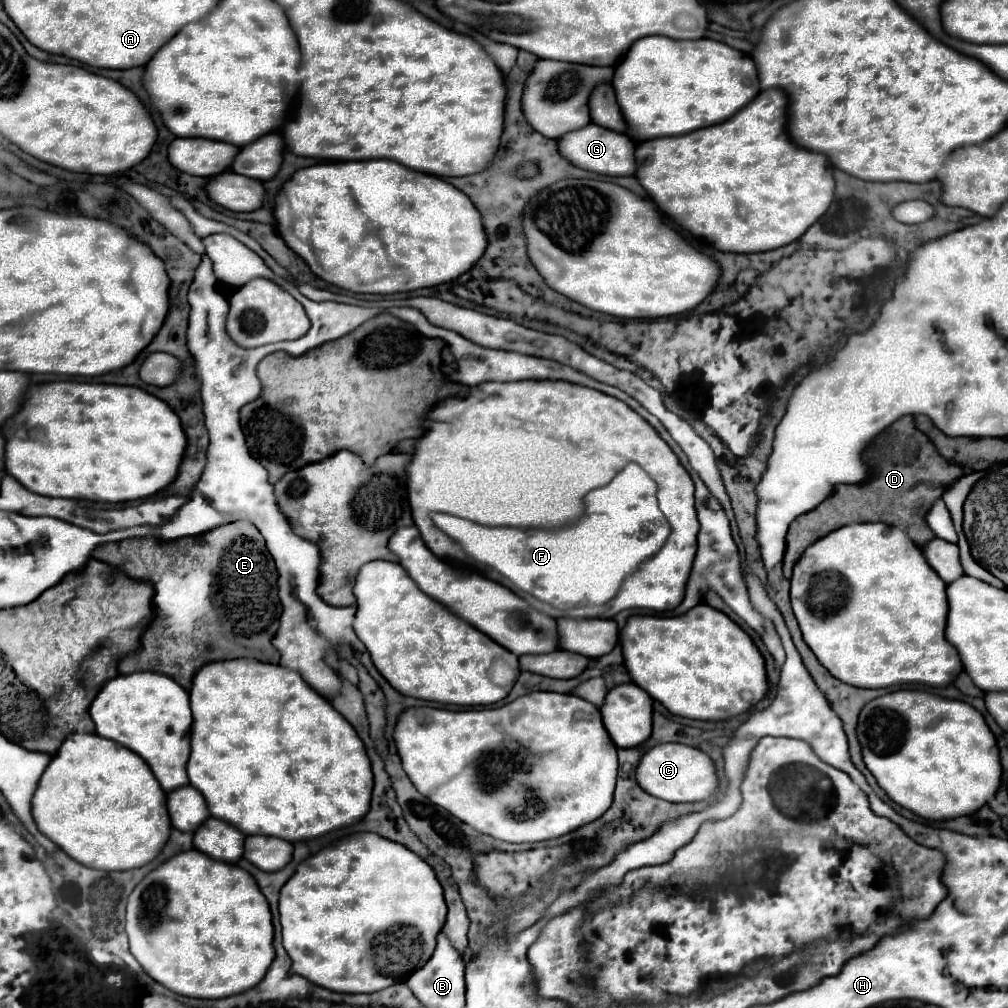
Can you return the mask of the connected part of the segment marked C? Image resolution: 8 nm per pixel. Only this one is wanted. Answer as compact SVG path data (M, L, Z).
M662 743L652 747L640 759L640 765L636 769L636 779L646 793L672 803L706 801L718 791L718 775L716 775L714 761L704 751L682 743Z

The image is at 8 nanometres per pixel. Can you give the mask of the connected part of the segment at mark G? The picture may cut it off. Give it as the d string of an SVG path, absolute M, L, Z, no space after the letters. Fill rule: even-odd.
M594 123L582 127L582 129L576 129L574 133L566 133L562 139L558 139L558 147L560 147L560 153L572 165L576 165L580 169L586 169L586 171L600 173L600 175L628 177L628 175L634 175L634 169L636 169L636 165L634 165L636 143L628 135L598 127Z

